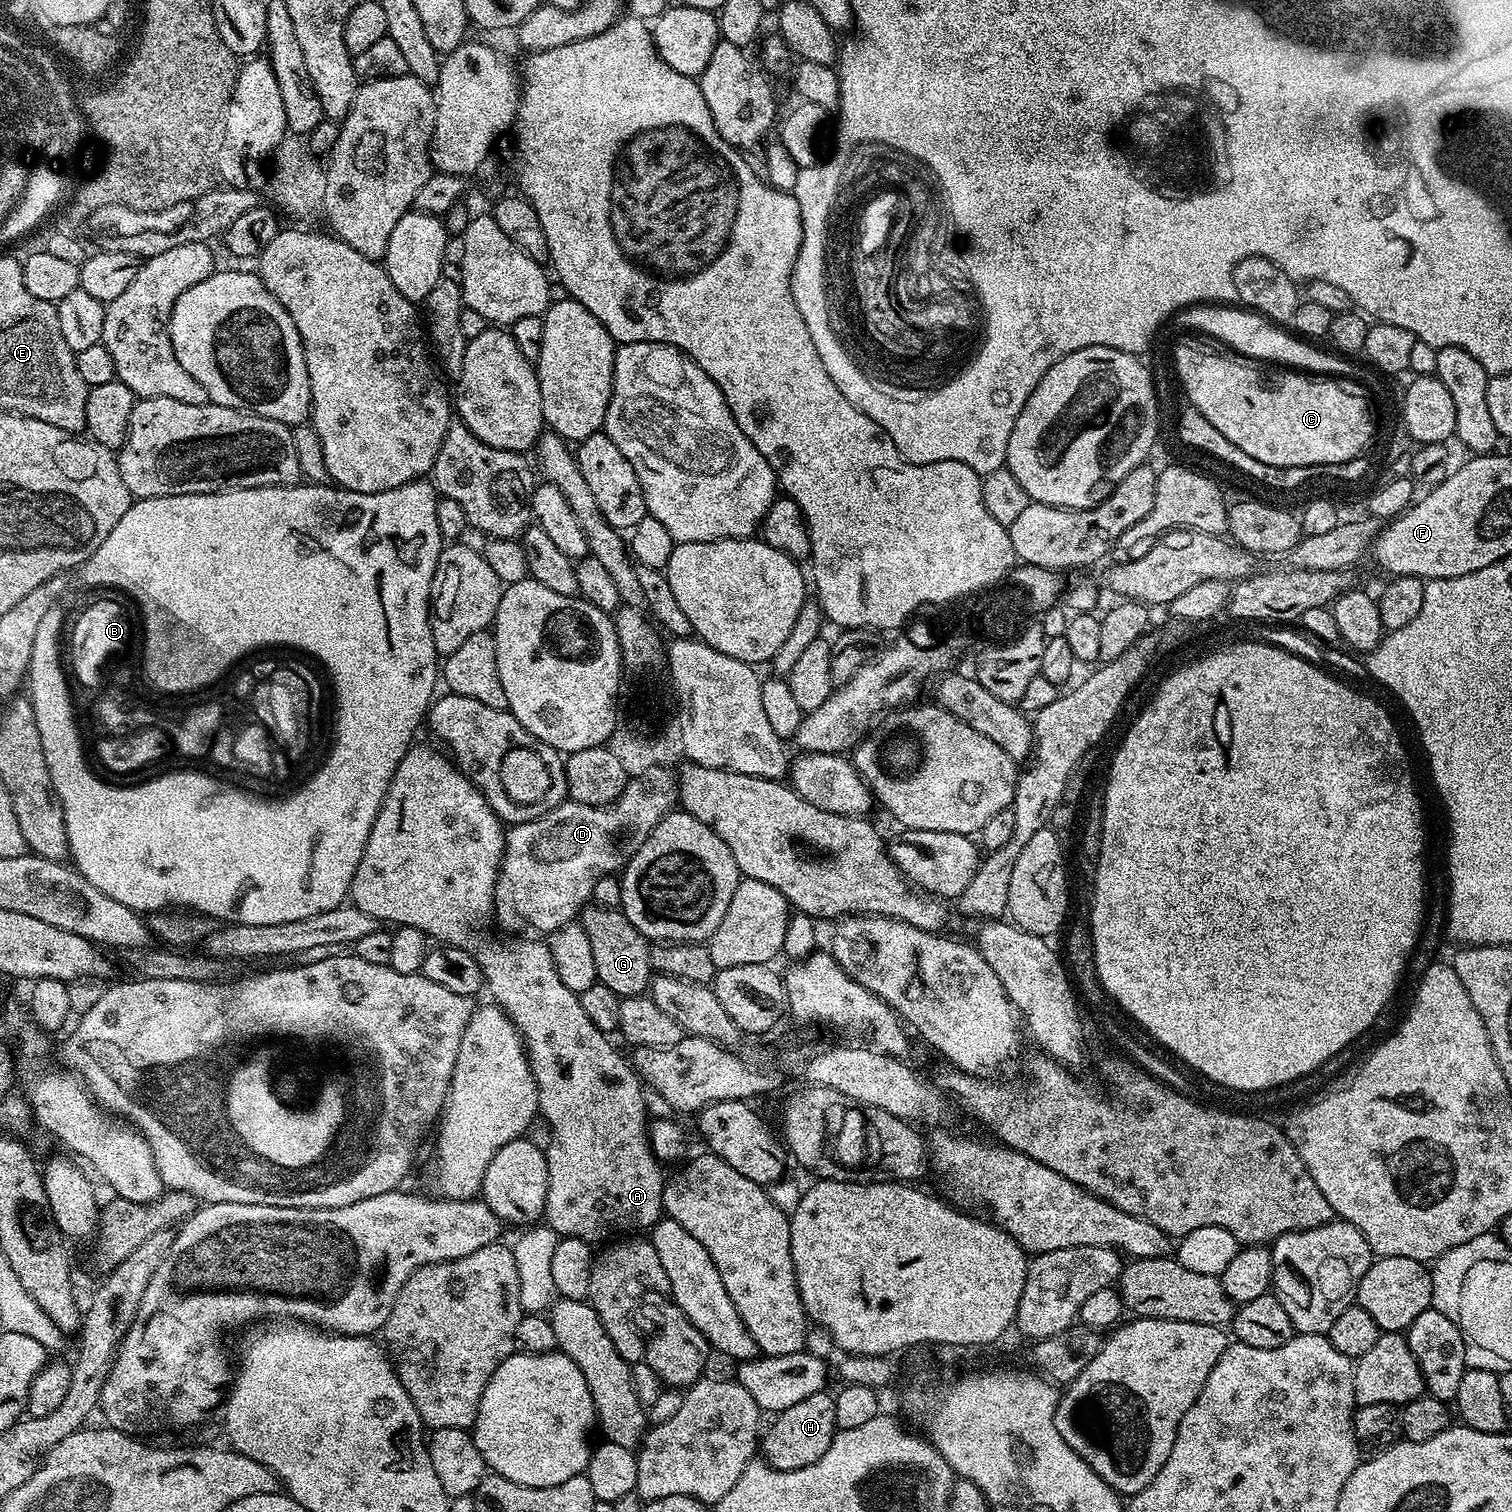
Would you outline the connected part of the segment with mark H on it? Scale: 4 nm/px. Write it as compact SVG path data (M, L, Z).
M825 1390L818 1394L810 1394L810 1398L806 1398L803 1402L797 1402L794 1406L775 1413L773 1420L776 1421L769 1428L767 1425L762 1436L764 1463L770 1468L802 1470L824 1457L838 1431L834 1418L835 1401L835 1395Z

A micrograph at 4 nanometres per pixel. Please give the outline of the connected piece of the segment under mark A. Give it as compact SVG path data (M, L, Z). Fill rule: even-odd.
M420 742L413 743L412 747L408 749L407 754L402 758L402 762L398 762L398 770L394 770L394 778L390 782L390 786L386 790L386 794L384 795L384 801L382 802L382 806L378 810L378 814L374 818L374 826L370 830L370 838L366 842L366 850L362 854L362 862L358 862L358 866L354 870L354 878L352 879L352 890L350 893L351 903L358 909L362 910L366 914L370 914L374 918L378 918L381 922L388 926L399 926L405 928L406 926L414 926L418 930L422 930L428 937L430 937L433 941L443 942L446 944L453 944L454 946L458 946L459 948L466 948L469 950L474 949L474 955L476 957L476 961L478 962L478 966L482 970L482 974L484 975L484 982L486 985L487 995L494 1001L496 1007L501 1008L502 1011L508 1015L512 1019L513 1026L519 1030L520 1039L524 1041L524 1050L528 1053L528 1065L530 1066L530 1070L534 1074L534 1082L538 1086L538 1102L540 1103L540 1111L539 1115L544 1116L546 1118L546 1122L550 1126L550 1130L552 1131L552 1137L550 1138L550 1146L546 1150L546 1155L548 1158L548 1189L546 1190L546 1202L544 1203L544 1215L543 1219L546 1221L547 1227L555 1230L557 1237L563 1238L565 1236L569 1236L570 1238L582 1238L583 1240L587 1240L589 1242L597 1242L596 1240L602 1240L601 1242L607 1241L609 1238L615 1237L617 1234L632 1234L637 1230L635 1228L644 1228L644 1230L650 1230L655 1226L656 1223L662 1218L662 1213L664 1212L664 1186L666 1183L666 1172L663 1172L661 1161L656 1159L655 1154L652 1152L651 1142L649 1140L649 1125L650 1120L649 1117L645 1113L645 1108L643 1104L643 1092L645 1090L645 1085L642 1083L639 1076L637 1076L635 1069L632 1067L631 1063L627 1059L624 1060L620 1057L620 1052L615 1048L614 1045L611 1044L609 1037L602 1030L598 1030L598 1026L594 1026L594 1022L590 1022L590 1018L586 1018L586 1014L582 1011L582 1002L580 1001L579 995L577 993L571 992L570 990L566 990L566 985L562 983L562 978L558 978L558 972L554 970L554 958L550 958L550 950L548 949L547 943L543 939L540 938L532 938L536 940L480 940L476 944L476 932L472 929L472 924L480 924L484 920L484 916L492 916L494 912L494 901L496 898L496 877L500 874L500 860L504 857L504 838L506 835L505 825L498 819L498 817L494 814L494 810L490 805L486 802L486 798L474 787L470 781L466 779L460 773L460 769L456 767L455 763L443 751L439 752L436 748L431 748L428 744L420 744Z

